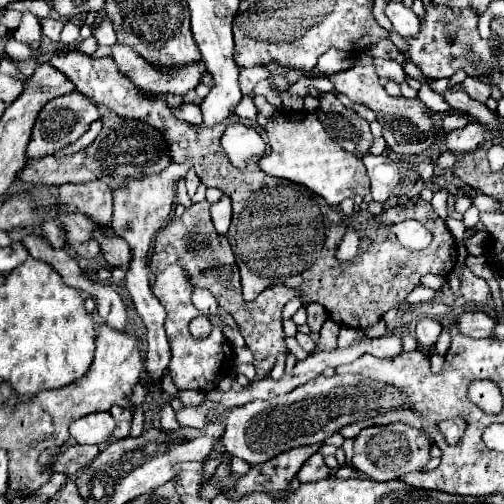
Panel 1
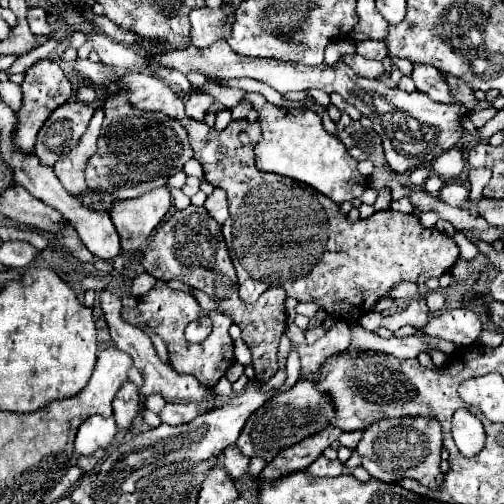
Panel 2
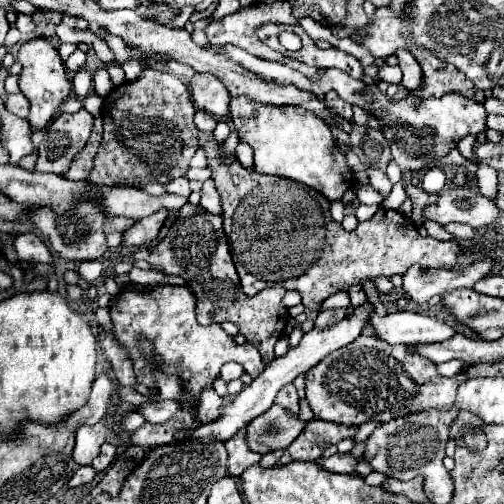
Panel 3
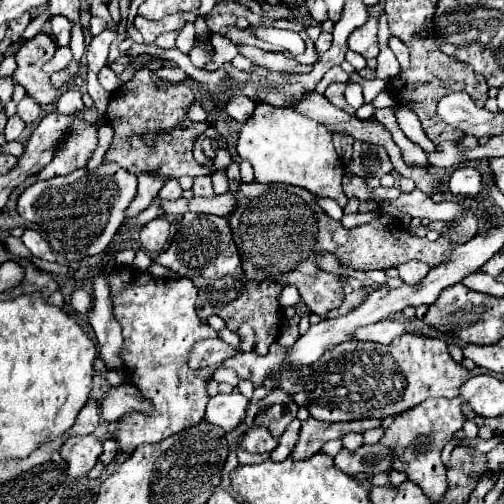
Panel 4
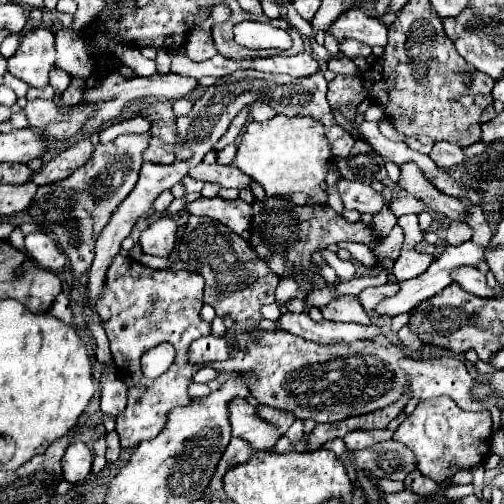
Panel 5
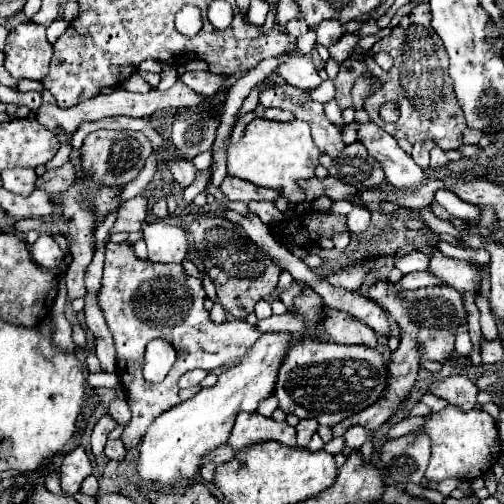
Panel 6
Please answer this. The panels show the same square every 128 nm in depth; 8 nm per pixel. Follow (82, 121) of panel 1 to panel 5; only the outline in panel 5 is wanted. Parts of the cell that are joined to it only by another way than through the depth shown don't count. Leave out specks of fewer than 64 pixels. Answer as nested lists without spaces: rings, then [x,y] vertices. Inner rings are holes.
[[[88,136],[76,140],[72,146],[68,146],[66,150],[58,152],[56,156],[52,156],[34,176],[32,182],[36,186],[42,184],[52,184],[58,180],[68,178],[76,168],[80,168],[80,164],[88,162],[88,156],[92,156],[92,140]]]

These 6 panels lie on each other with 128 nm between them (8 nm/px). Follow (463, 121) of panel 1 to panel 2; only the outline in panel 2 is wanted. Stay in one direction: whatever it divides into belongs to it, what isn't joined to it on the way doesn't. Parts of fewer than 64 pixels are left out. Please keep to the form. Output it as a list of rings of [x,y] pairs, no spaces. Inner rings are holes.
[[[488,106],[488,108],[484,108],[484,110],[474,110],[474,112],[470,112],[468,120],[470,120],[476,128],[480,128],[480,124],[486,124],[488,118],[492,118],[494,114],[496,114],[496,108]]]

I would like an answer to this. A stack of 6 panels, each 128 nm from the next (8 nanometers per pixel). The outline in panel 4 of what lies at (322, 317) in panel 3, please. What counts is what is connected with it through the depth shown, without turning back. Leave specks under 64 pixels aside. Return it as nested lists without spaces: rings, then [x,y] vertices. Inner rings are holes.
[[[364,286],[360,292],[354,290],[352,294],[348,294],[348,296],[344,298],[344,302],[342,302],[336,310],[328,312],[326,318],[336,318],[336,316],[342,316],[342,314],[348,314],[348,312],[350,312],[354,306],[358,306],[358,304],[360,304],[360,302],[362,302],[370,292],[372,292],[372,290],[376,290],[376,286],[374,286],[374,288],[372,288],[372,286]]]

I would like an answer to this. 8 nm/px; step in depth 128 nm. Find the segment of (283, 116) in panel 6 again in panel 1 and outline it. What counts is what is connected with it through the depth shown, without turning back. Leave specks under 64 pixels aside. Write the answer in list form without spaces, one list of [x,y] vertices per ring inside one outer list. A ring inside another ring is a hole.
[[[186,102],[186,104],[180,104],[178,108],[174,108],[172,112],[178,120],[184,120],[192,126],[200,126],[202,124],[202,114],[200,114],[200,108],[198,104],[192,104],[192,102]]]

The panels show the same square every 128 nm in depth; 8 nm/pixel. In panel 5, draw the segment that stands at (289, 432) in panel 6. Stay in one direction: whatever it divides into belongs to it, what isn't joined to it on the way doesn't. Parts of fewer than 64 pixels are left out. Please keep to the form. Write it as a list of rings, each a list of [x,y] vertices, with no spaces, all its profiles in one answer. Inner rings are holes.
[[[236,398],[228,404],[228,418],[232,426],[232,436],[244,438],[256,450],[268,450],[280,438],[274,426],[258,418],[254,406],[250,406],[244,398]]]

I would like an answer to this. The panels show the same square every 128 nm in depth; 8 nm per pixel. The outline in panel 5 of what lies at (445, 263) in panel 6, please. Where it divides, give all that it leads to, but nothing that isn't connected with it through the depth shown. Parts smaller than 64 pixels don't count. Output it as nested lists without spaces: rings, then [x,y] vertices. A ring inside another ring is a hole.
[[[472,266],[458,268],[454,272],[454,282],[458,282],[466,292],[470,292],[474,296],[482,296],[482,298],[494,296],[494,290],[488,286],[486,276],[478,268],[472,268]]]

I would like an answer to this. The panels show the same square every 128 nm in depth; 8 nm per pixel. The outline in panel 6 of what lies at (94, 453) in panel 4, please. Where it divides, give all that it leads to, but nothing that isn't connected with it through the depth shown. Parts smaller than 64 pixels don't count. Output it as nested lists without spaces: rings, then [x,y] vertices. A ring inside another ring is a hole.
[[[84,446],[72,448],[60,466],[60,480],[62,480],[62,490],[72,496],[78,492],[82,480],[92,472],[92,462],[84,450]]]

